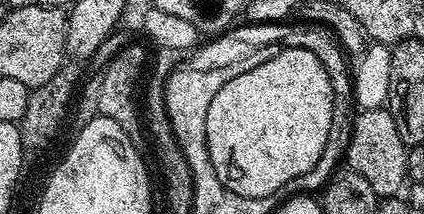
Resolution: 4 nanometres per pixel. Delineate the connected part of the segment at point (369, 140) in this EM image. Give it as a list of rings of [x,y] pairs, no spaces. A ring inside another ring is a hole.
[[[386,109],[359,111],[354,116],[351,125],[351,140],[349,141],[349,149],[345,156],[345,163],[346,166],[352,167],[357,173],[361,173],[361,177],[365,177],[365,181],[369,181],[369,185],[373,185],[373,193],[375,195],[395,197],[404,190],[405,184],[408,182],[406,171],[408,150],[407,144],[401,141],[401,133],[397,133],[395,118],[393,118],[390,111]]]

